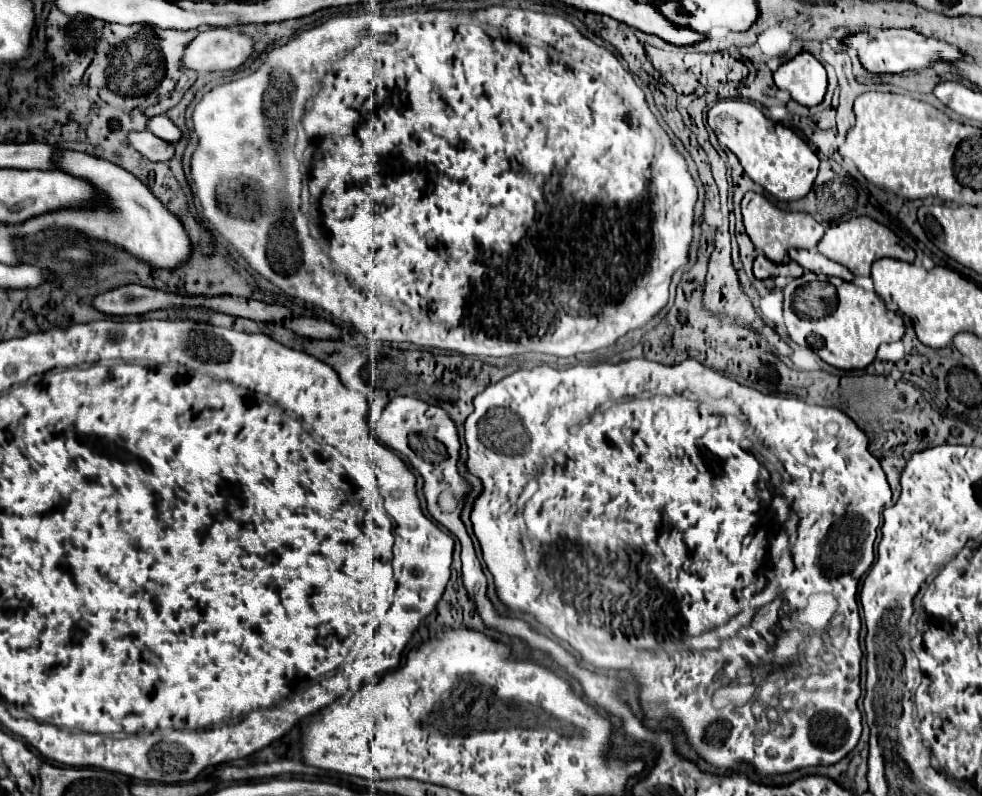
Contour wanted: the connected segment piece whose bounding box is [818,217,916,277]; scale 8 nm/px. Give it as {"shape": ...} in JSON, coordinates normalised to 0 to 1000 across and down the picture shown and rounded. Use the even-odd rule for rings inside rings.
{"shape":[[[870,273],[862,280],[855,280],[855,283],[847,283],[837,303],[833,305],[833,315],[847,325],[847,328],[853,328],[855,333],[862,333],[870,348],[884,348],[886,345],[886,333],[892,328],[892,325],[898,325],[898,323],[908,323],[908,325],[916,325],[916,328],[923,328],[923,330],[929,330],[931,328],[931,313],[925,310],[916,298],[912,298],[904,285],[900,285],[898,280],[886,275],[886,273]]]}

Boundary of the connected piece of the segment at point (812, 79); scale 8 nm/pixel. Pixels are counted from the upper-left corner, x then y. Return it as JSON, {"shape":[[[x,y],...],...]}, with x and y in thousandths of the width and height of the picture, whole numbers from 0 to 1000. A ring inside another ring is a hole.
{"shape":[[[813,67],[792,84],[788,104],[792,112],[802,114],[811,129],[829,134],[837,129],[841,119],[841,87],[825,67]]]}

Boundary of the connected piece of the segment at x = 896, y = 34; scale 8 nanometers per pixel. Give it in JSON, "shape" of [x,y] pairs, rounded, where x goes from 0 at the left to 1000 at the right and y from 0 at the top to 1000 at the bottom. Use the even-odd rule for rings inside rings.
{"shape":[[[898,36],[892,41],[874,39],[859,46],[857,54],[874,69],[878,84],[886,92],[919,92],[923,87],[947,84],[951,77],[974,77],[976,72],[980,72],[980,67],[974,59],[953,49],[939,46],[937,41],[925,36]]]}

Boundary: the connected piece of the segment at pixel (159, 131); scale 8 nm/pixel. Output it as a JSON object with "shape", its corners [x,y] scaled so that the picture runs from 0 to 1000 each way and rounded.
{"shape":[[[167,144],[167,147],[157,147],[157,149],[153,149],[153,152],[151,152],[151,162],[153,162],[159,172],[163,172],[163,175],[167,175],[167,177],[171,177],[171,180],[179,180],[179,177],[185,175],[183,162],[181,162],[169,144]]]}

